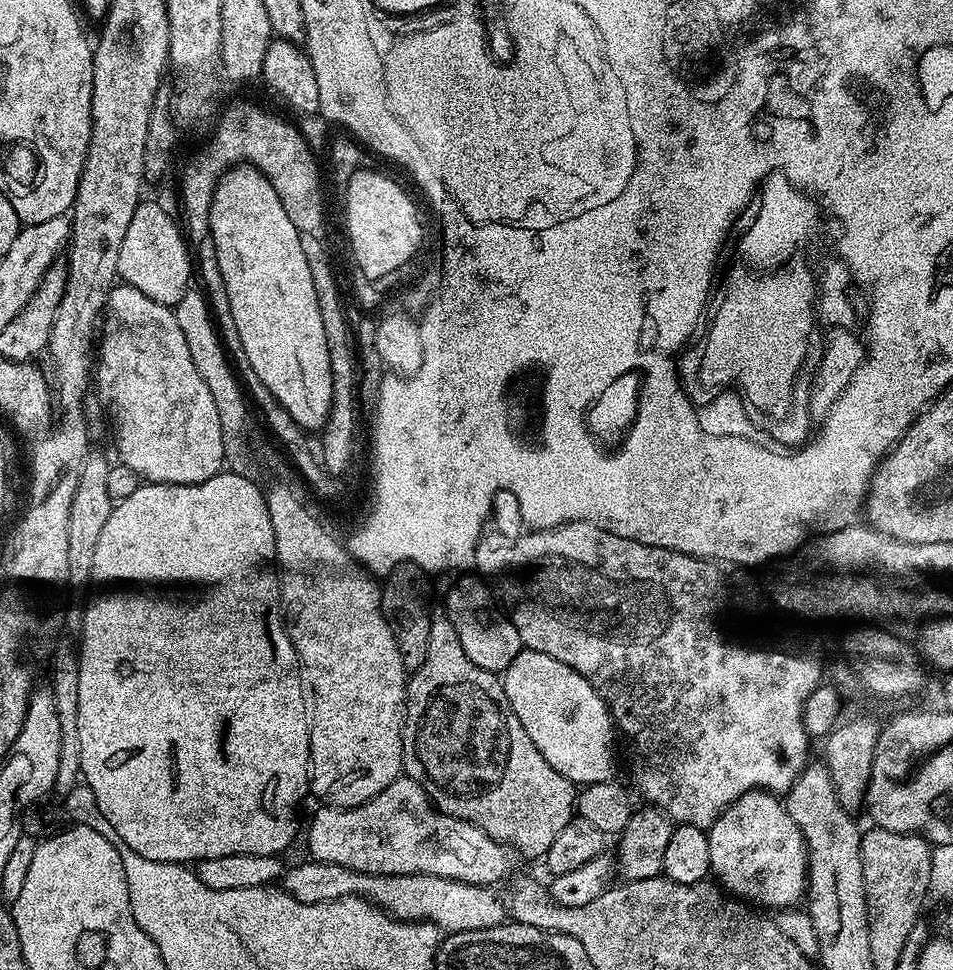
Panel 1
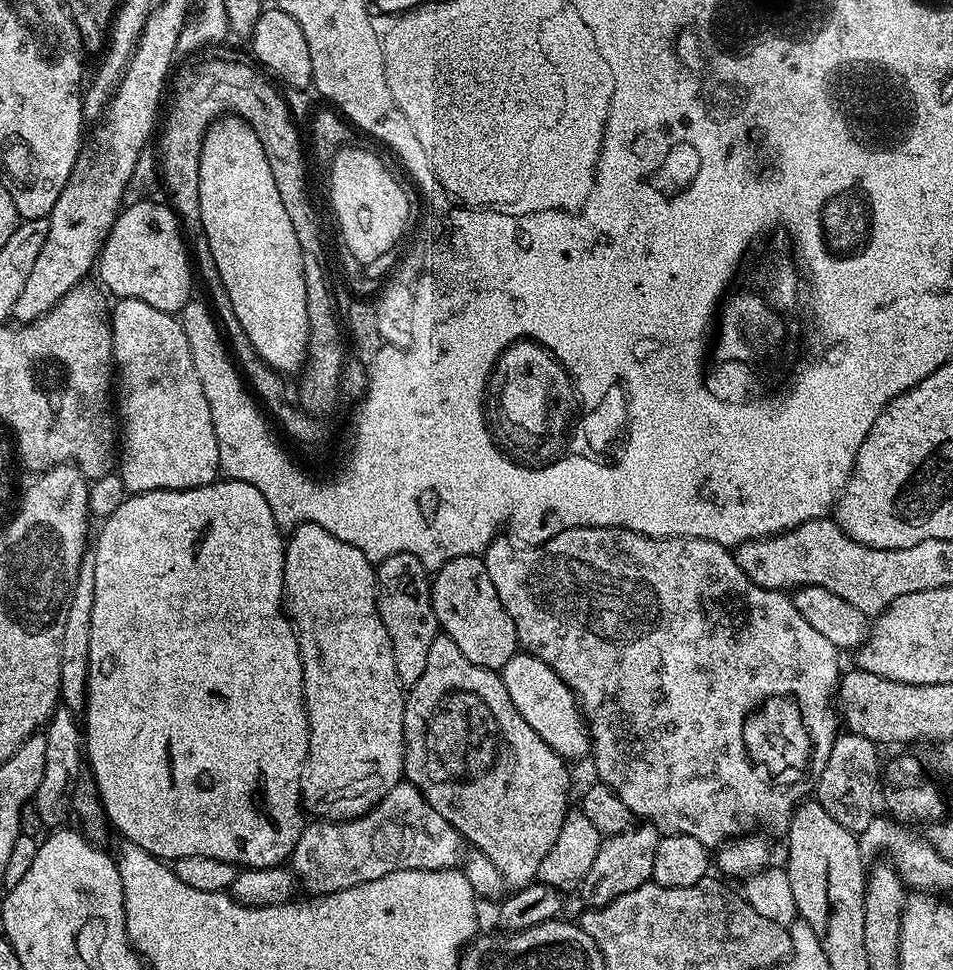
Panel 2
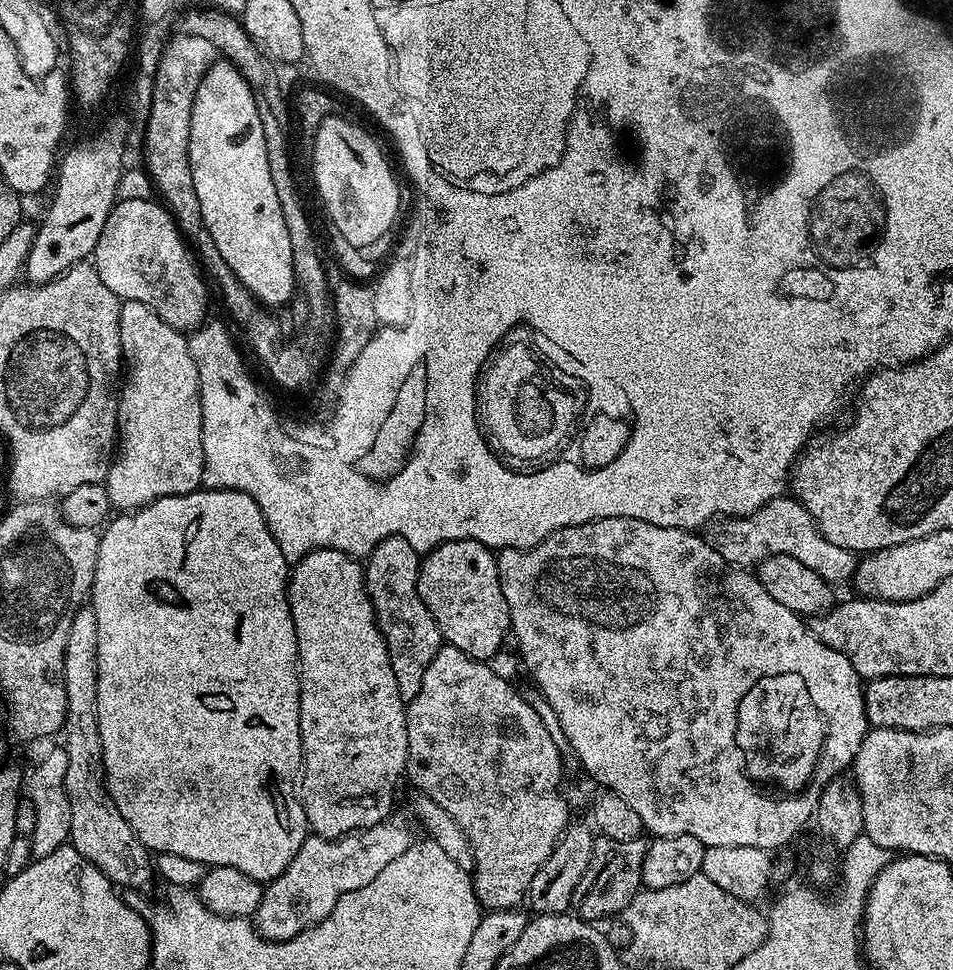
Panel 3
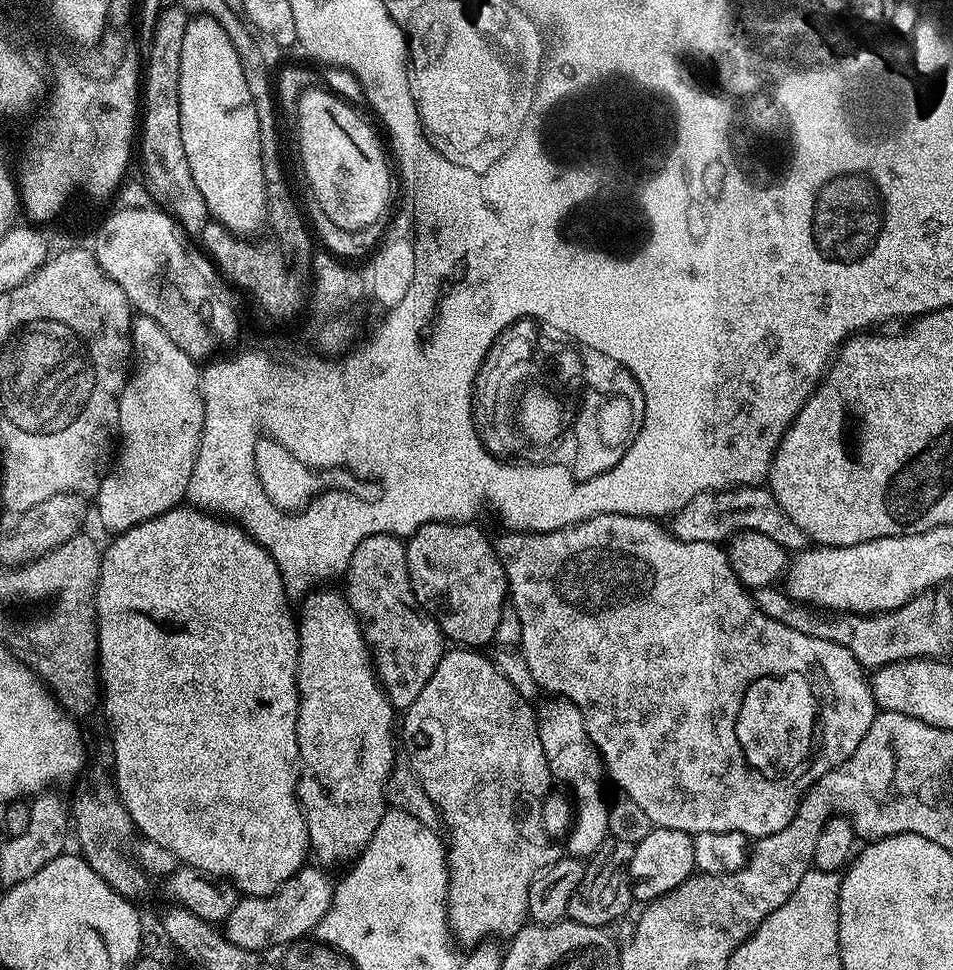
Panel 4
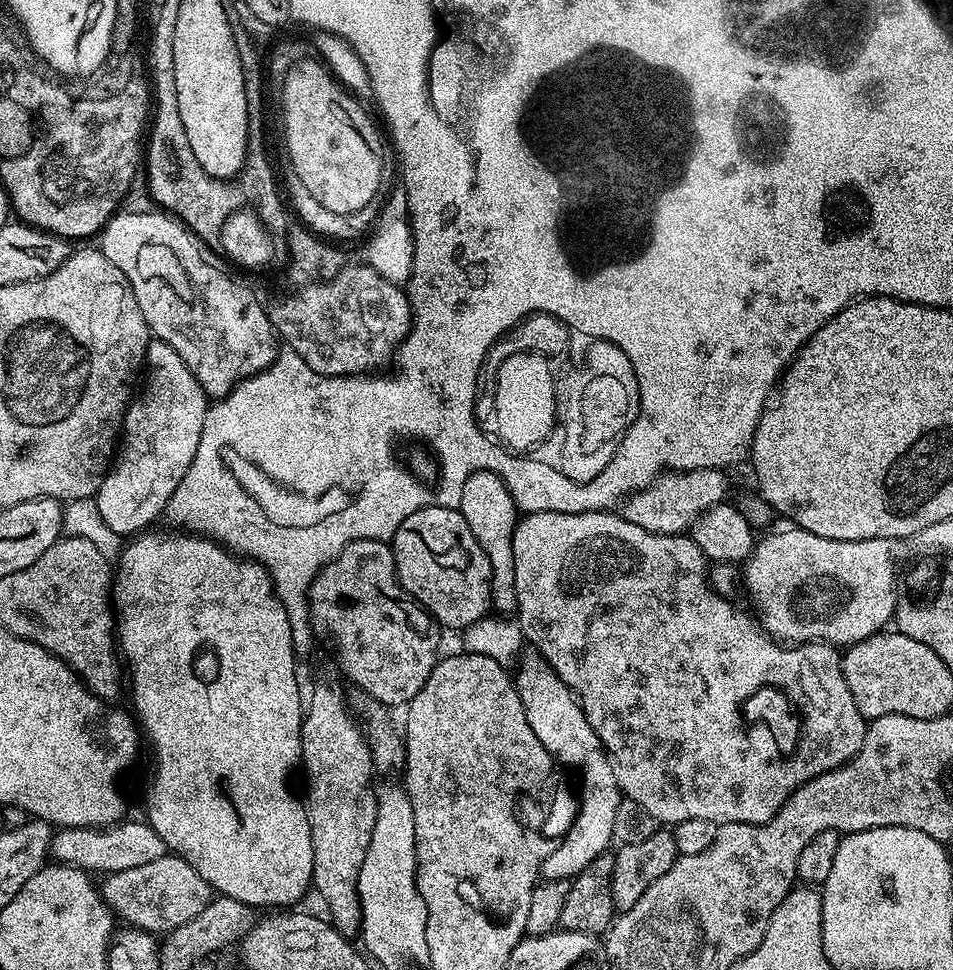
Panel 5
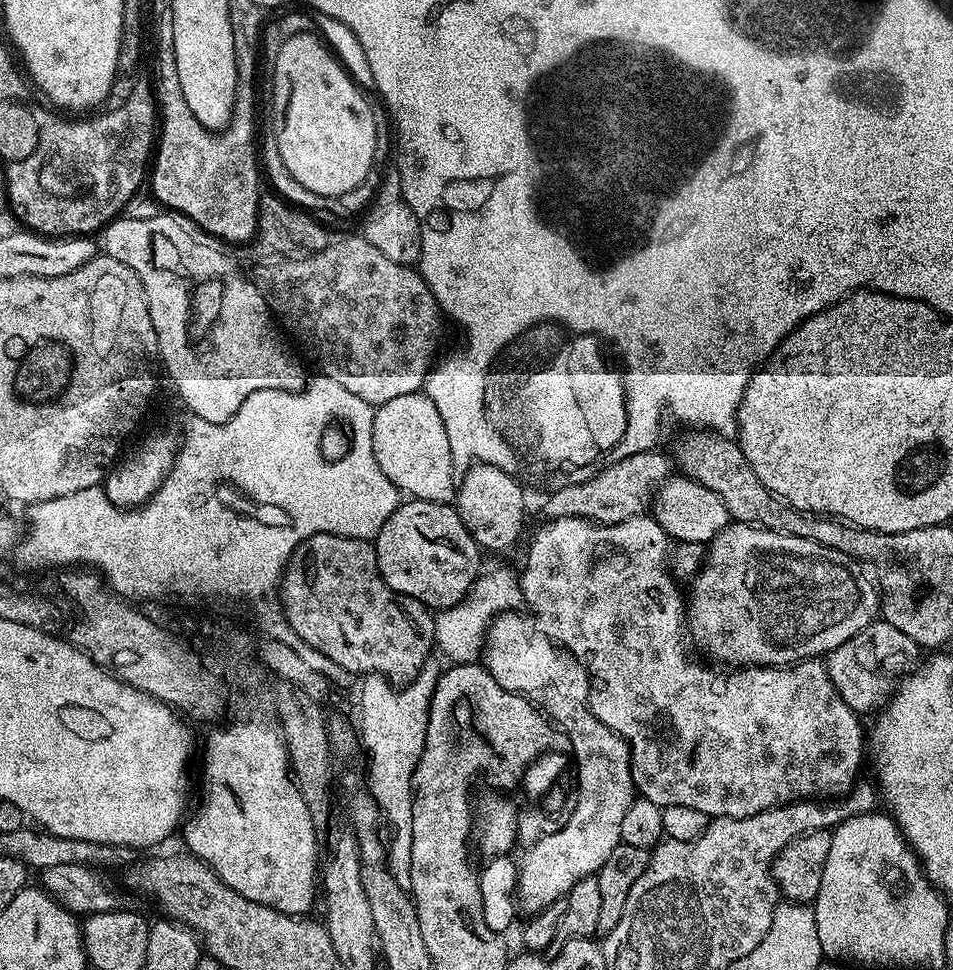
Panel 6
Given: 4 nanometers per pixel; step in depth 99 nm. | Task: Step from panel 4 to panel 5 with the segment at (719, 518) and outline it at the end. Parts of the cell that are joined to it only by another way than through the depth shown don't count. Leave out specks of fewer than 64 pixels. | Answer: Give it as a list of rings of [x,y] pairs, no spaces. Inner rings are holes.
[[[699,468],[689,472],[669,470],[627,497],[622,504],[622,515],[625,520],[654,534],[678,536],[687,533],[701,514],[709,512],[716,504],[725,503],[728,480],[724,476],[727,475],[718,468]]]

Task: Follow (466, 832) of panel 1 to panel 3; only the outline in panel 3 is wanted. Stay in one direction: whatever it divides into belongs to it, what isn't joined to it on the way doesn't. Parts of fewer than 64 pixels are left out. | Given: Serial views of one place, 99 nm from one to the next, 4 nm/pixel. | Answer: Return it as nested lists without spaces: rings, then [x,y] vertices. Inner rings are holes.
[[[389,815],[381,824],[364,828],[361,832],[351,832],[341,836],[339,840],[327,840],[315,834],[308,835],[302,842],[298,854],[294,854],[294,862],[290,862],[290,866],[286,866],[286,870],[282,870],[282,874],[265,887],[264,897],[254,917],[257,934],[267,940],[294,938],[307,928],[313,928],[318,922],[322,922],[322,918],[326,918],[330,910],[334,910],[342,894],[350,894],[350,890],[360,890],[362,886],[378,878],[378,874],[386,866],[390,866],[390,862],[394,862],[398,854],[405,852],[414,843],[411,826],[402,817],[396,815]]]

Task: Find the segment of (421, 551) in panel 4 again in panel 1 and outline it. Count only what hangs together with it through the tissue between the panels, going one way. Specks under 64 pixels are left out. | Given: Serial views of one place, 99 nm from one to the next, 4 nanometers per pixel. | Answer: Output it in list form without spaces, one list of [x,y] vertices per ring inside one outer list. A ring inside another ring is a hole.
[[[464,574],[456,578],[461,580],[454,581],[452,589],[445,594],[443,615],[448,617],[455,632],[458,633],[458,642],[462,642],[462,650],[466,650],[466,658],[470,658],[474,666],[482,666],[482,670],[502,674],[522,651],[518,630],[498,607],[493,589],[489,585],[488,589],[479,575],[476,575],[477,577],[468,575],[472,574]]]

